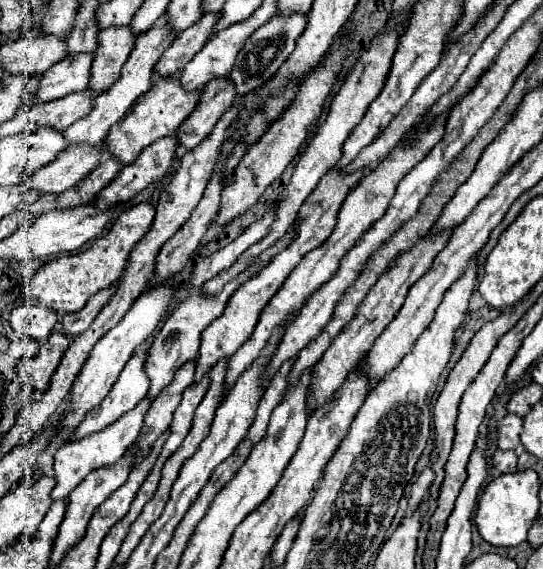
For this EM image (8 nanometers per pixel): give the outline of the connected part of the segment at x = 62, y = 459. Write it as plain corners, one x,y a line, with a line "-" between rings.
143,398
131,412
123,414
115,424
111,424
111,428
97,432
97,436
87,436
87,440
77,440
75,444
71,444
71,442
63,444
59,448
59,452
55,454
55,488
51,490
51,500
65,500
69,496
69,492
85,480
87,474
91,474
93,470
99,470
103,466
117,464
123,458
123,454
137,440
141,424
143,424
143,416
145,416
149,404
151,404
151,400

